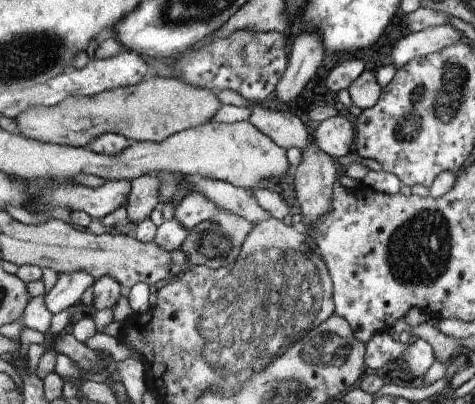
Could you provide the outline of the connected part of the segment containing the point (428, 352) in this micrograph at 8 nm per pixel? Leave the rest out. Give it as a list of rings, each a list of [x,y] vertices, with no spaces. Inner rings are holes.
[[[415,340],[411,342],[403,354],[395,360],[395,368],[399,368],[399,372],[403,374],[403,378],[419,378],[425,376],[425,372],[429,370],[429,366],[433,364],[433,348],[429,342],[425,340]]]

